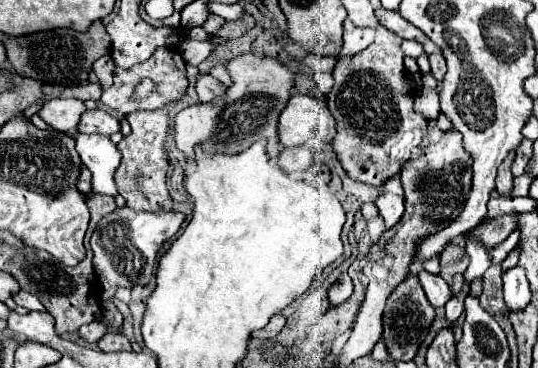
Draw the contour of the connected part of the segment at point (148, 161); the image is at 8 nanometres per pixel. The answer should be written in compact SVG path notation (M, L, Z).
M173 104L147 112L137 110L127 116L127 122L131 126L131 134L125 136L117 148L123 154L123 160L115 172L115 182L119 188L119 194L127 200L127 206L133 210L147 210L147 212L159 212L163 210L165 202L171 198L165 188L165 174L167 174L167 158L165 158L165 134L169 130L167 126L167 112L173 110Z

